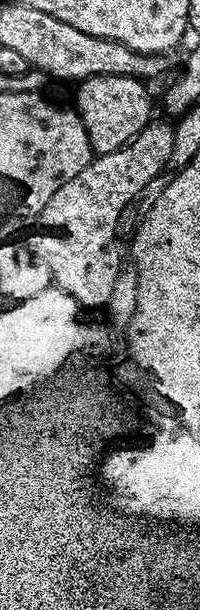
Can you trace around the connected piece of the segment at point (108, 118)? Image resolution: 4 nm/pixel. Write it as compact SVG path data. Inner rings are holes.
M100 75L85 80L76 88L75 106L97 155L126 147L142 129L149 126L149 95L145 87L142 80L133 79L130 75Z

